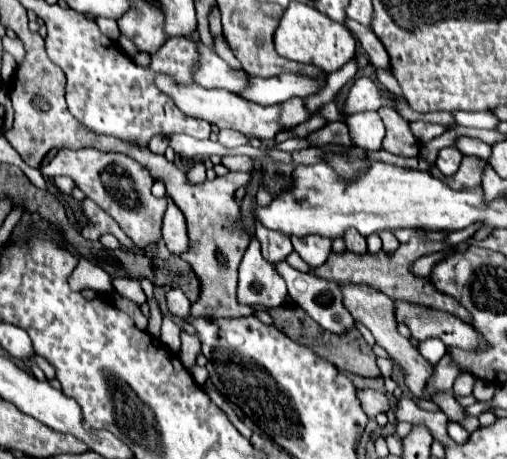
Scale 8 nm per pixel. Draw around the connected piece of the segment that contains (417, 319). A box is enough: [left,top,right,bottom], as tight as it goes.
[395,301,481,349]

